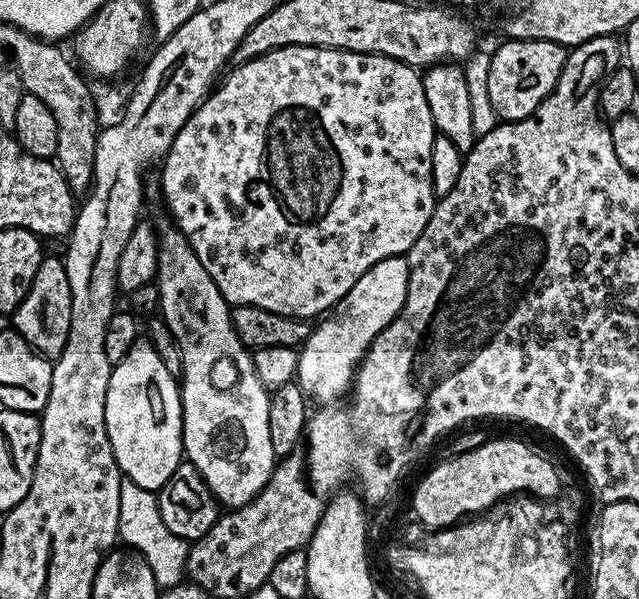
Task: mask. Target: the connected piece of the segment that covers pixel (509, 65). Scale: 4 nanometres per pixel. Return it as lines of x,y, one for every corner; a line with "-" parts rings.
504,40
499,50
491,53
489,67
489,103
493,103
496,118
520,121
529,116
550,95
563,70
568,50
548,41

